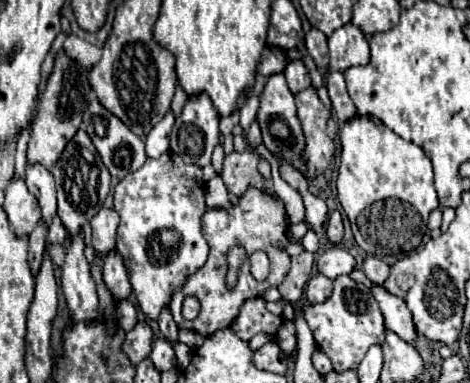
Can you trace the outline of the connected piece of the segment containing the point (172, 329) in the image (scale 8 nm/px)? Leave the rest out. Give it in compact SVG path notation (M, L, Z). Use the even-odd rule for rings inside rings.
M163 308L163 314L159 316L159 320L157 320L157 324L159 324L159 330L161 330L161 334L171 342L171 344L175 344L175 342L179 342L179 338L177 338L177 334L179 334L179 328L175 326L175 322L173 322L173 318L171 318L171 312L167 310L167 308Z

